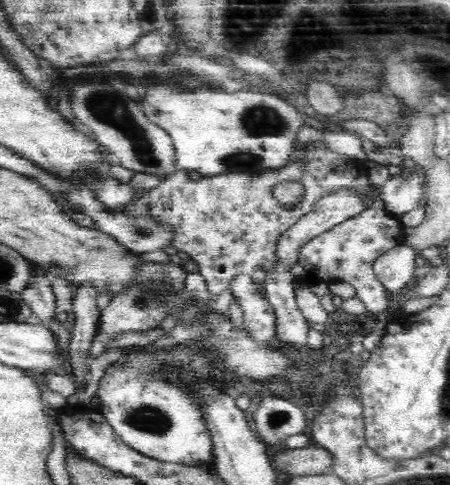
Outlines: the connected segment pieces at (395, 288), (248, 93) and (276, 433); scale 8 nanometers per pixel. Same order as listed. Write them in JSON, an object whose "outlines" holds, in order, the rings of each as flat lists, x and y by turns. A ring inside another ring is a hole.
{"outlines":[[[400,244,373,264,373,273,390,292,397,293,414,276,414,258,416,251]],[[156,84,145,87,140,105,170,135,178,168,185,171,198,170,203,176,214,176,214,172,254,176,297,163,296,134,304,128,304,120,294,107,274,95,240,88,232,88,230,94,220,88,192,92]],[[264,394,256,411,251,414,255,423,258,441,264,447,285,449,287,438,304,432,306,417,304,411,293,400]]]}

